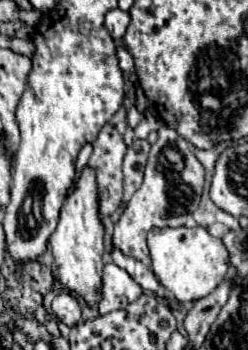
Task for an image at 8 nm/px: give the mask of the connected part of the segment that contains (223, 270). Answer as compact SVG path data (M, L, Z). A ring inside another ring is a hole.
M153 228L147 236L147 244L151 250L153 260L153 272L161 286L169 290L181 304L183 302L195 302L199 298L205 298L211 294L217 284L227 276L229 272L229 252L225 244L211 236L205 228Z

